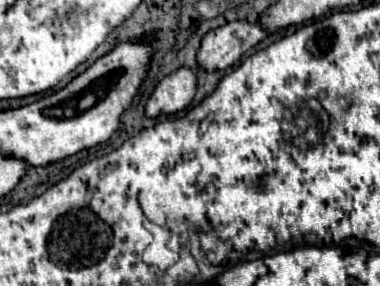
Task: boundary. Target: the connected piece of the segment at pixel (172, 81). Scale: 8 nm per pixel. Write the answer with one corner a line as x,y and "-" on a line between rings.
180,67
174,73
166,75
156,89
152,91
150,99
144,105
146,117
154,119
158,115
172,115
186,109
196,93
196,75
188,67

